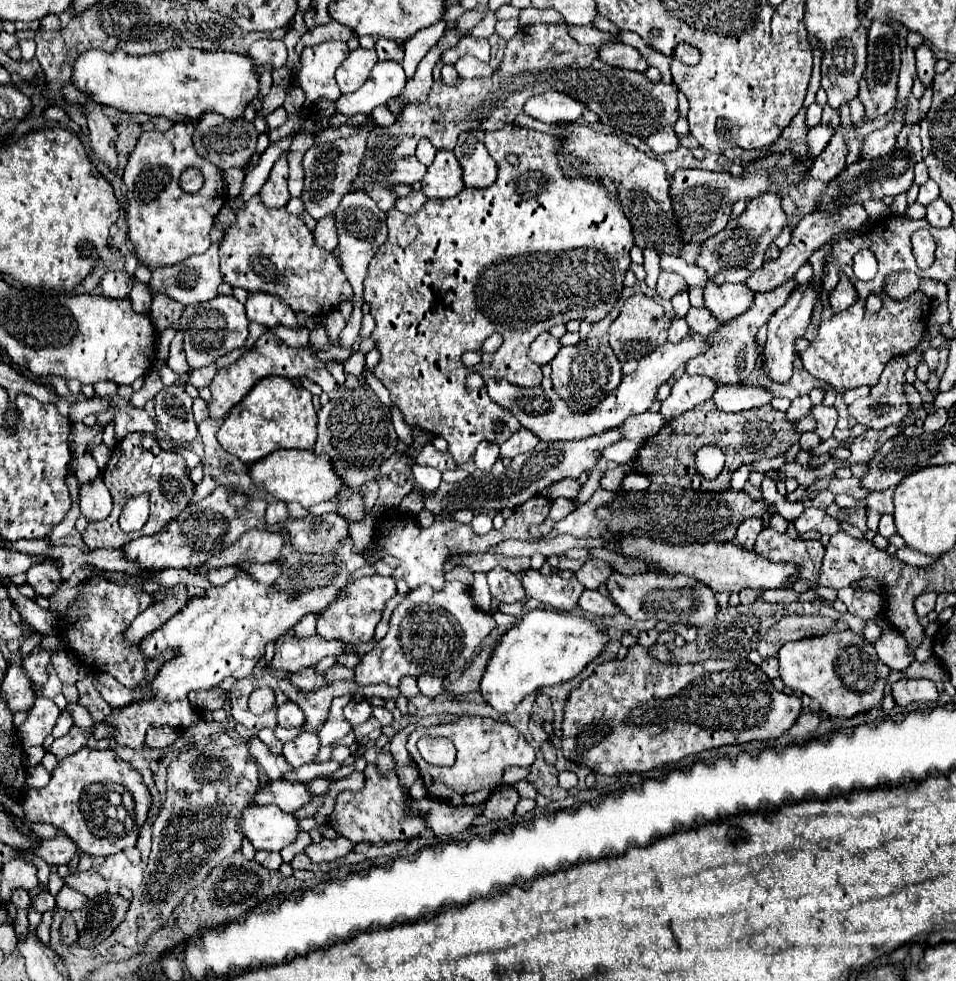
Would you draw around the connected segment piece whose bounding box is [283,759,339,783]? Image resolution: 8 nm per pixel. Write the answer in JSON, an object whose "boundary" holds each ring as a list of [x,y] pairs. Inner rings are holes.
{"boundary":[[[327,761],[327,763],[307,763],[299,769],[291,769],[283,775],[283,779],[291,781],[291,783],[307,783],[315,777],[321,777],[321,775],[327,775],[327,773],[333,773],[339,769],[339,763],[337,761]]]}

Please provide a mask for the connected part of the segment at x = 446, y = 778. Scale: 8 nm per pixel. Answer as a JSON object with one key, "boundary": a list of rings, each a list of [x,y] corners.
{"boundary":[[[459,717],[455,723],[449,725],[437,725],[437,727],[421,727],[423,735],[433,737],[447,737],[457,747],[457,759],[451,767],[435,767],[423,761],[423,757],[417,753],[417,729],[407,739],[407,749],[417,763],[421,781],[425,783],[425,789],[431,799],[443,801],[449,805],[481,805],[487,801],[487,797],[503,785],[503,771],[507,767],[531,767],[535,761],[533,747],[525,741],[525,737],[509,723],[493,721],[487,717]]]}

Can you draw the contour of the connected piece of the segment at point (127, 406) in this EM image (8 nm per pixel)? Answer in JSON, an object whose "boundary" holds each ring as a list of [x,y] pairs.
{"boundary":[[[109,395],[107,399],[109,399],[109,407],[115,407],[113,427],[115,427],[115,435],[120,440],[133,431],[145,431],[145,433],[151,433],[153,437],[157,435],[155,421],[147,415],[145,409],[133,407],[131,401],[121,399],[119,395]]]}

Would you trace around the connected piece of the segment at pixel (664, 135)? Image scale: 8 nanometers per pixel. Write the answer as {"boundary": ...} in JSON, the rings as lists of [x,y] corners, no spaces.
{"boundary":[[[665,127],[663,131],[647,137],[645,141],[647,141],[647,145],[649,145],[655,153],[659,153],[659,155],[671,153],[671,151],[675,151],[675,149],[679,147],[679,139],[677,139],[673,127]]]}

